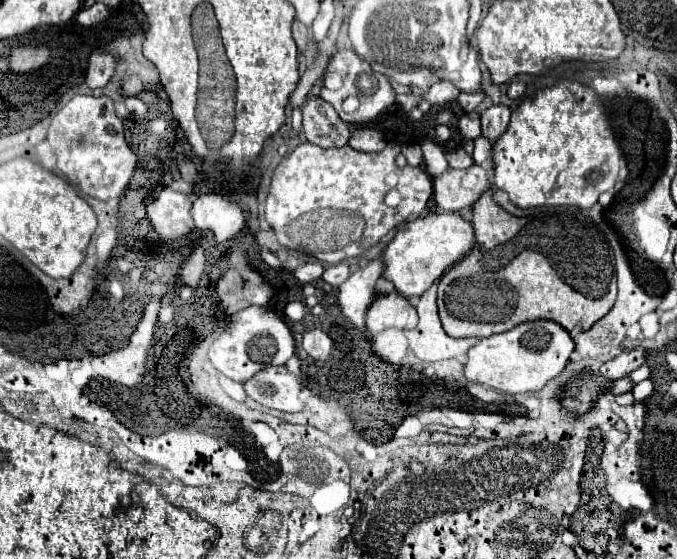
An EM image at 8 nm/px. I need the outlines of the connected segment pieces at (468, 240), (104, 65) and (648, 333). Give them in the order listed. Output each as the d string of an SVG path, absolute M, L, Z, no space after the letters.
M427 213L423 217L409 219L405 223L405 229L397 231L395 239L383 251L385 259L383 277L389 279L401 295L421 297L447 269L465 259L465 255L473 249L475 243L477 241L473 225L469 221L463 221L457 213Z
M95 51L91 53L89 57L89 65L87 65L87 73L85 73L85 83L89 89L103 89L113 71L115 71L115 57L113 55L107 55L107 53L101 53L101 51Z
M657 313L645 315L645 317L639 321L639 325L641 325L641 331L643 331L645 339L653 339L653 337L657 335L657 331L659 331L659 317L657 317Z

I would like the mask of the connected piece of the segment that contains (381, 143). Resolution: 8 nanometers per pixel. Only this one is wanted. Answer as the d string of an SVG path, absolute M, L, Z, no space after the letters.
M357 129L353 131L351 139L349 139L349 147L353 147L355 151L363 151L363 153L377 153L385 149L385 139L379 131L375 129Z

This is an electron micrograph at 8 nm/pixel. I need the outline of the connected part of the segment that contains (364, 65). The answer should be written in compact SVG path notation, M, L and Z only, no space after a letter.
M353 49L337 51L331 57L331 61L323 73L319 97L333 105L333 109L337 111L341 121L353 123L353 125L363 125L363 123L373 121L383 109L387 109L389 105L395 103L395 91L393 91L391 83L387 79L371 81L369 63L359 59L359 55Z

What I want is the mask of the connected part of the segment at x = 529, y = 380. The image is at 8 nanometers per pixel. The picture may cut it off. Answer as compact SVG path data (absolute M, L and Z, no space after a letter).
M531 321L513 327L507 333L499 333L481 339L469 349L465 363L467 381L503 391L503 393L527 393L541 391L549 379L555 379L567 365L573 353L573 339L569 333L553 321Z

